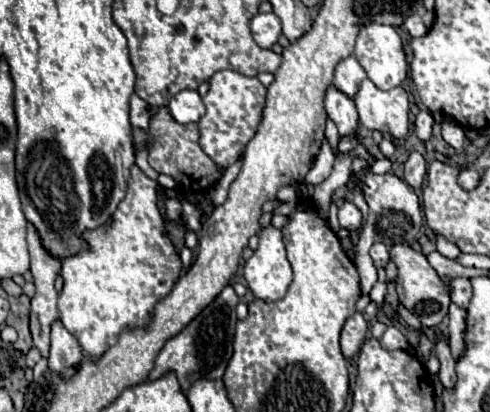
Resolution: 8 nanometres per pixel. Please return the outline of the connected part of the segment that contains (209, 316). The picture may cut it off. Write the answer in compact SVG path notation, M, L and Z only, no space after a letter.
M226 286L220 296L216 298L216 302L212 306L208 306L200 316L196 316L178 336L170 338L166 342L166 346L162 348L162 352L156 358L156 366L150 372L150 380L162 378L168 372L174 372L178 382L180 382L180 390L186 394L190 390L190 386L202 378L208 380L220 380L224 376L224 370L230 362L230 354L232 354L232 340L234 340L234 326L236 326L236 308L238 304L238 296L234 292L232 286Z

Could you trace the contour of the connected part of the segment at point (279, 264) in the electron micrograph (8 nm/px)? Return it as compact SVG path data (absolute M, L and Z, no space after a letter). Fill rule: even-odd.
M270 224L260 230L258 238L258 250L244 264L244 278L256 298L274 302L284 298L292 282L292 266L286 258L282 230Z

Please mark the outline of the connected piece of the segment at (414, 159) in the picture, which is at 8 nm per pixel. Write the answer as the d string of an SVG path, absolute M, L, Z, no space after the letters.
M412 152L404 164L404 180L410 186L422 186L426 176L426 162L420 152Z

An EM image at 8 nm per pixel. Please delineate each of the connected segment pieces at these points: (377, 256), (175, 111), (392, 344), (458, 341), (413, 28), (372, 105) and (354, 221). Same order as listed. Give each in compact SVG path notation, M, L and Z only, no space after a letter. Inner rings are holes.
M376 242L376 244L370 248L370 256L372 256L372 260L374 260L374 264L376 264L378 268L384 268L384 266L388 264L388 260L390 260L388 248L386 248L382 242Z
M182 90L178 92L170 104L168 104L172 116L176 122L180 124L188 124L188 122L198 122L200 116L206 112L204 102L200 98L200 94L196 90Z
M390 326L390 328L384 332L380 344L382 344L386 350L408 350L408 340L406 340L406 336L402 334L402 330L396 328L396 326Z
M456 304L450 306L450 324L448 324L448 334L450 334L450 348L454 358L460 358L464 354L464 330L466 330L466 310L458 308Z
M420 14L408 16L406 22L404 22L404 26L406 26L406 30L410 32L410 36L424 36L424 34L426 34L426 26L424 26Z
M364 80L354 102L360 114L360 122L368 130L390 134L394 140L400 140L408 134L410 102L404 88L398 86L384 92L378 90L370 80Z
M344 202L344 206L338 212L338 218L340 218L340 226L346 228L348 232L352 232L352 234L356 232L356 228L362 222L362 214L360 214L360 210L352 202Z

